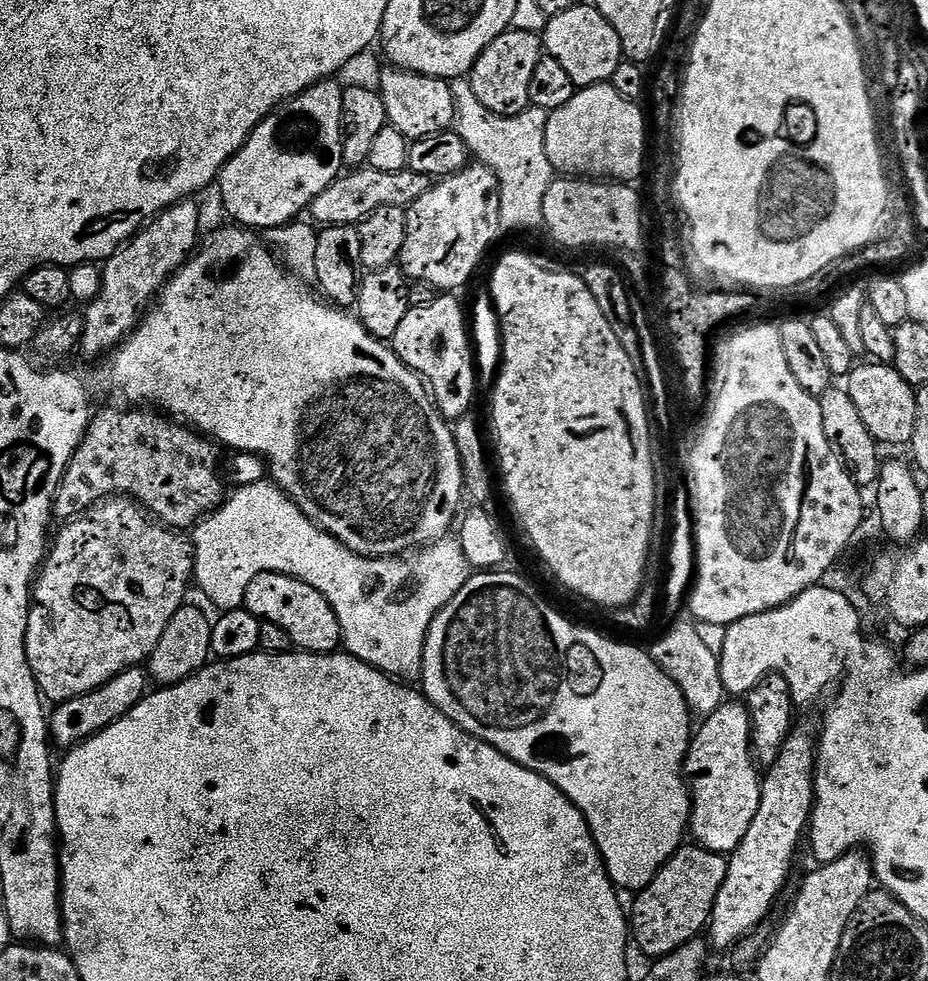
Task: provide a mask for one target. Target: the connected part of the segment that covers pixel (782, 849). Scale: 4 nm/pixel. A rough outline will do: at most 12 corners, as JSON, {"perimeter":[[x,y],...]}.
{"perimeter":[[797,727],[727,857],[706,940],[735,949],[787,884],[816,803],[818,740]]}

